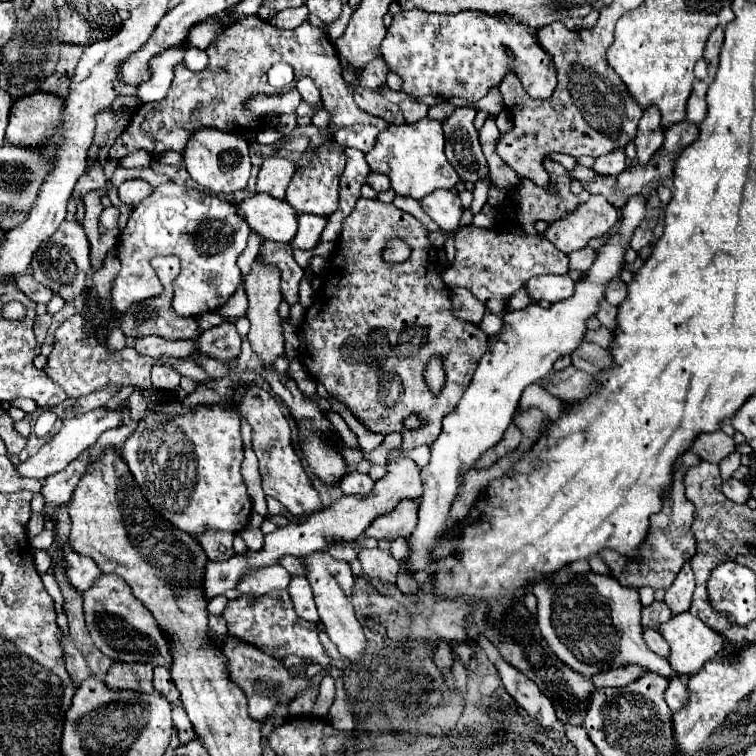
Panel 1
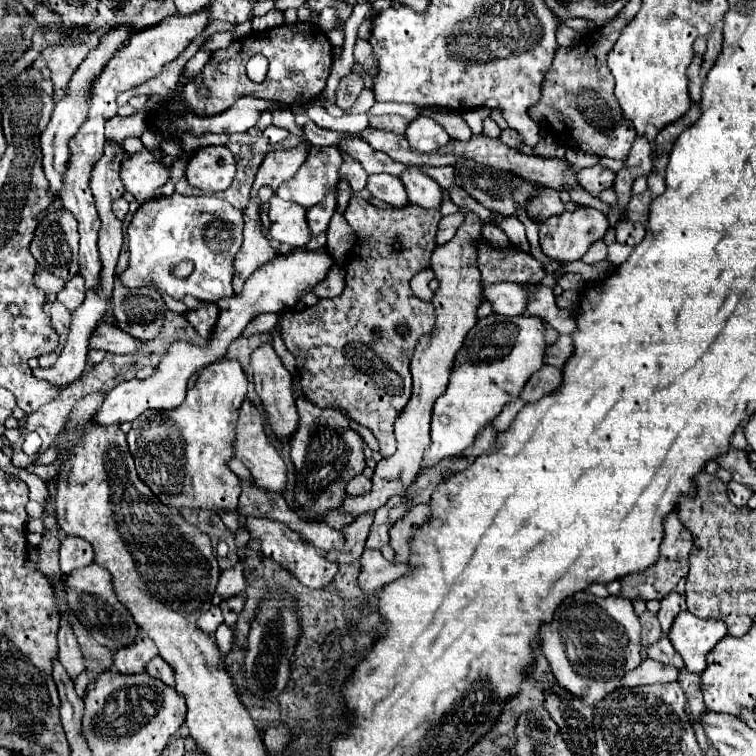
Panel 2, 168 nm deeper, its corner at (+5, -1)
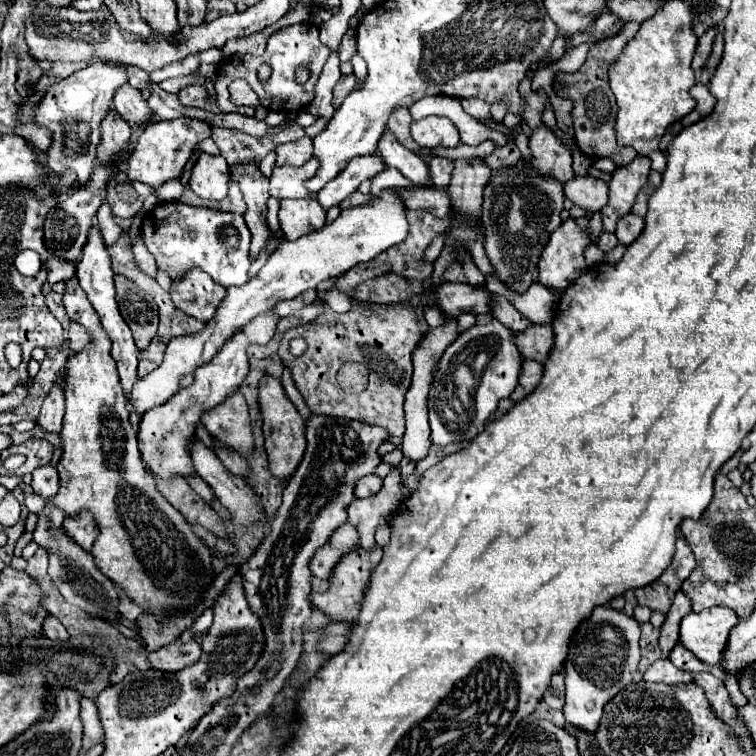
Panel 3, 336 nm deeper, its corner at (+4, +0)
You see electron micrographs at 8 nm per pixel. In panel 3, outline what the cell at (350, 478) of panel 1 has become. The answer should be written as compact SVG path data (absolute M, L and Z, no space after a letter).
M368 474L364 478L360 478L356 482L356 488L354 488L354 496L356 498L366 498L366 496L372 496L374 492L378 492L378 488L382 486L382 478L374 476L374 474Z

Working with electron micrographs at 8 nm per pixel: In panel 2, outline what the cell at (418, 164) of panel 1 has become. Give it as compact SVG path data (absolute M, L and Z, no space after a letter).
M423 115L423 117L409 123L407 141L413 149L427 153L427 151L437 151L439 147L447 145L451 141L451 137L435 119Z

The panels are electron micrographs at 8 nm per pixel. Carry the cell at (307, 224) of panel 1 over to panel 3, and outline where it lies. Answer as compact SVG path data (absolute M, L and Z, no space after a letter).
M364 156L364 158L352 160L344 168L344 172L340 172L316 194L316 200L328 212L332 206L338 206L342 200L346 200L364 180L370 180L370 176L374 176L374 172L380 172L382 168L384 168L384 162L378 156Z

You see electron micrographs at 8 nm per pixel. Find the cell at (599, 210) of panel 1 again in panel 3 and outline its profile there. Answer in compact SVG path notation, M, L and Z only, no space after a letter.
M574 218L564 220L550 236L540 256L538 282L550 290L568 288L578 276L588 270L584 252L590 244L592 236L580 228Z

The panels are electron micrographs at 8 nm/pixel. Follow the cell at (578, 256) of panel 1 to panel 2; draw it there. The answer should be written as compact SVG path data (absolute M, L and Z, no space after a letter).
M601 239L601 241L597 241L595 245L591 245L589 247L589 251L585 253L585 257L583 257L583 261L585 263L599 263L599 261L603 261L607 257L607 245L605 245L605 241Z

